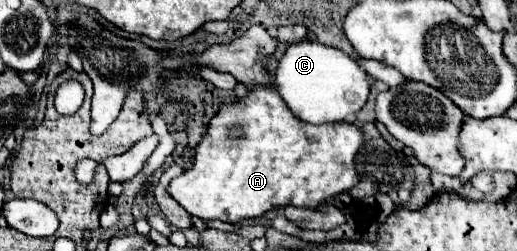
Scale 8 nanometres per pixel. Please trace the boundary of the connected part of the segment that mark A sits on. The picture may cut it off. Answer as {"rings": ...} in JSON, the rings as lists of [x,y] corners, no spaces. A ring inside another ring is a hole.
{"rings":[[[257,85],[247,91],[243,99],[235,99],[219,107],[217,115],[211,119],[207,135],[195,149],[195,165],[181,177],[173,179],[167,191],[187,213],[199,219],[219,219],[227,223],[259,217],[277,205],[317,207],[329,197],[349,191],[353,185],[357,185],[359,177],[355,173],[355,155],[363,143],[365,135],[355,123],[305,123],[295,119],[277,87]],[[237,131],[243,131],[243,137],[237,137]]]}

